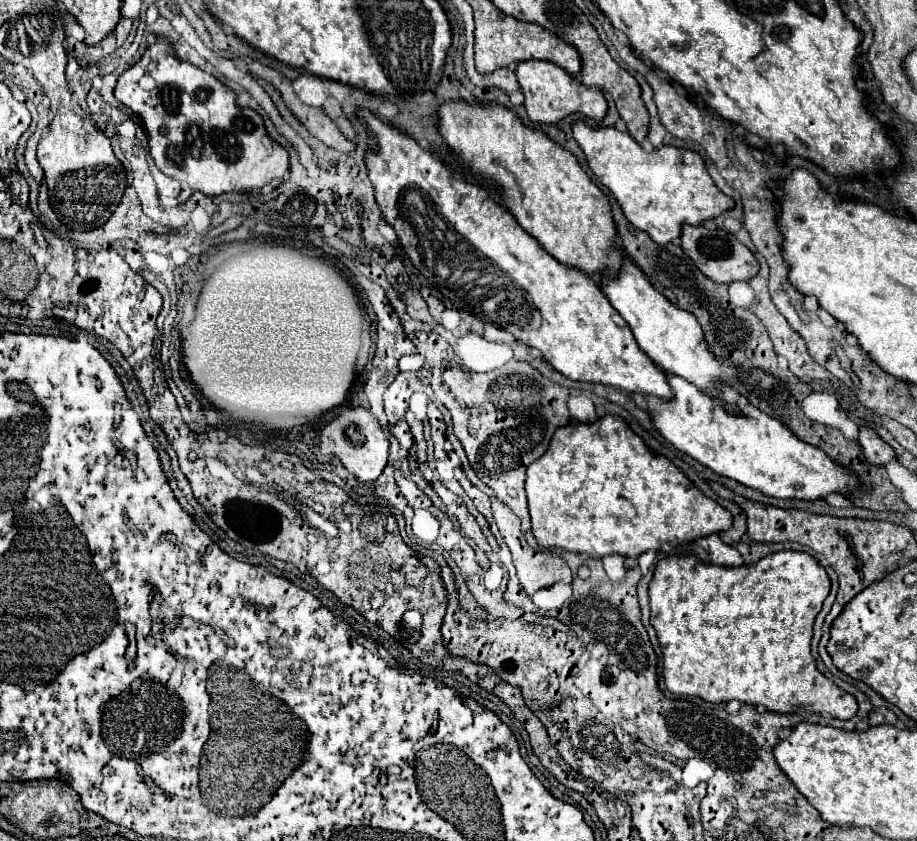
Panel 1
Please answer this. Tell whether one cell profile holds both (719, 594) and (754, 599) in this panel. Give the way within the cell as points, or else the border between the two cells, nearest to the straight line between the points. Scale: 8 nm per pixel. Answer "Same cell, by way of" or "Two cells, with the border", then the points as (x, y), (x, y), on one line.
Same cell, by way of (728, 608)

